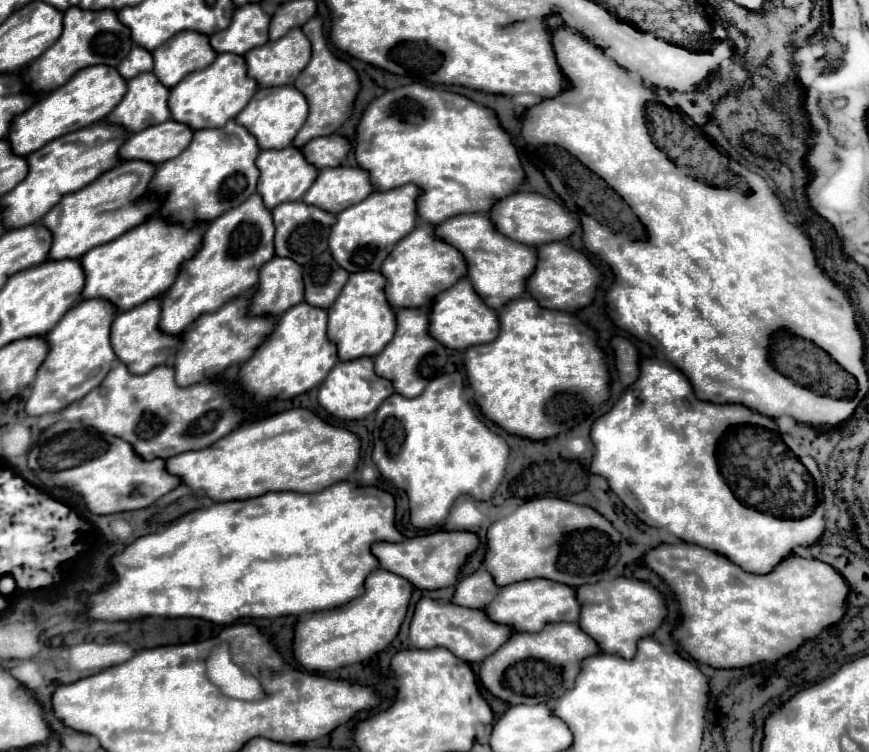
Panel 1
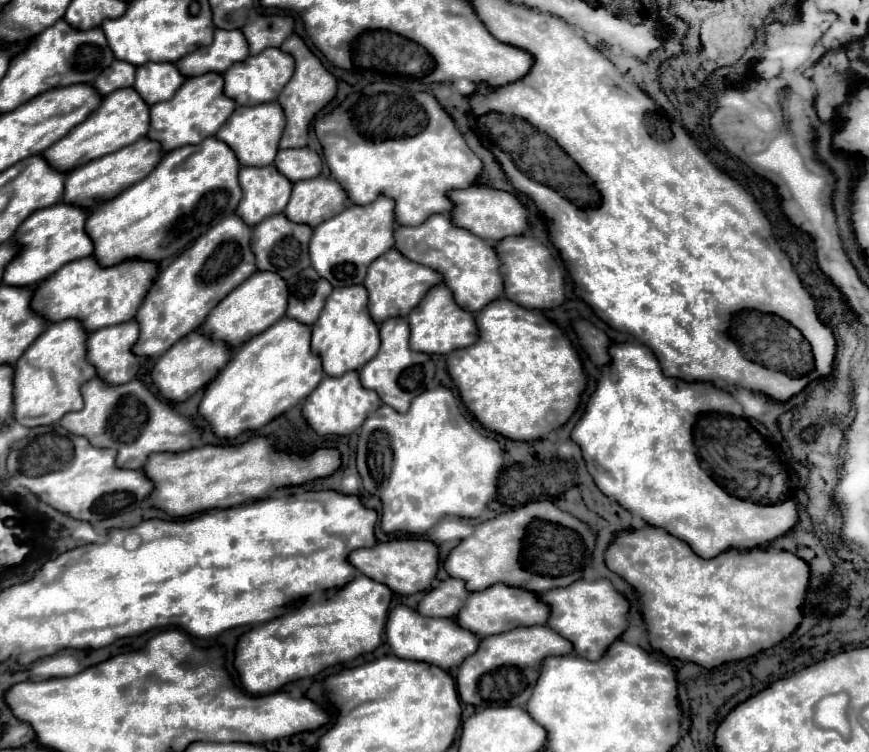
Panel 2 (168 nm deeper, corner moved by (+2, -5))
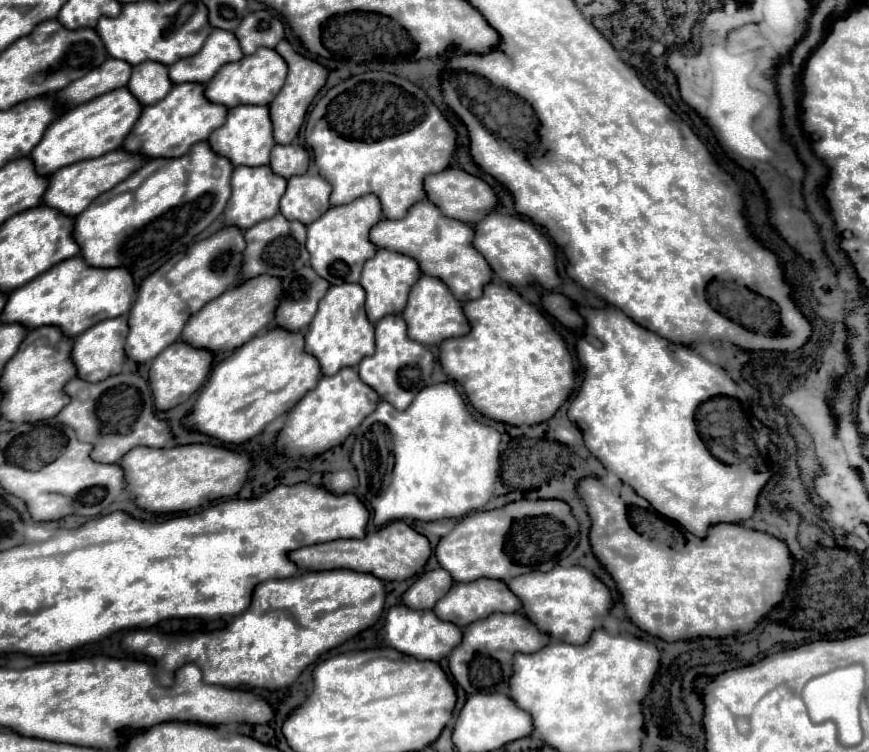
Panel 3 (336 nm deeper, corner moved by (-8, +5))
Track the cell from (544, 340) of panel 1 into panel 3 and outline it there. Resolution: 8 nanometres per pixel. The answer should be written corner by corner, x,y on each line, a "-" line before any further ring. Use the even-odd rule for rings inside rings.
503,283
485,285
479,299
463,305
463,313
471,331
439,345
443,371
465,389
469,403
485,417
509,425
547,421
575,383
571,355
561,335
529,301

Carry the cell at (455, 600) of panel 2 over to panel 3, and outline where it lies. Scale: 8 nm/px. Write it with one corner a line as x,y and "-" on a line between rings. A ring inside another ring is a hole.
445,569
423,571
403,593
401,603
409,609
433,609
435,601
439,601
439,597
443,597
451,589
451,585
451,575

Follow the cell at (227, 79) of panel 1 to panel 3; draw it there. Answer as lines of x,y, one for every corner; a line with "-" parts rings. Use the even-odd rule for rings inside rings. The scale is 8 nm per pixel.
173,85
159,103
143,107
131,133
121,143
121,149
141,155
143,159
175,159
219,129
219,125
223,125
223,117
227,117
227,109
223,109
223,105
203,101
203,85

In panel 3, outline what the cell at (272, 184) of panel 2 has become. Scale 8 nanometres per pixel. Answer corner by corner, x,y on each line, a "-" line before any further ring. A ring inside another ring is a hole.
239,167
233,169
231,175
231,199
223,211
225,225
237,227
241,231
257,225
259,221
271,219
279,213
279,197
283,197
283,189
287,187
287,181
283,177
275,177
271,169
265,167

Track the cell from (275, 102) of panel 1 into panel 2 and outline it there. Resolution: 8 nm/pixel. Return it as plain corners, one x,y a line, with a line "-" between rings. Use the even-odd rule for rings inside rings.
273,101
273,103
251,105
251,107
237,107
235,113
227,119
227,123
217,131
217,137
235,151
241,165
263,167
275,161
283,129
285,129
285,113
281,111
281,105

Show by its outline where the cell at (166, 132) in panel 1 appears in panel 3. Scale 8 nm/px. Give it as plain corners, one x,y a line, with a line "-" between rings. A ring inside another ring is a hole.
117,149
117,151
105,153
103,157
97,157
97,159
87,159
87,161
79,161
75,165
67,165
49,177
47,191
43,195
43,205
57,209
59,213
63,213
67,217
77,217
83,209
87,209
87,205
91,205
91,201
95,197
99,197
107,189
113,189
119,181
127,179
137,167
143,165
143,161
145,159

